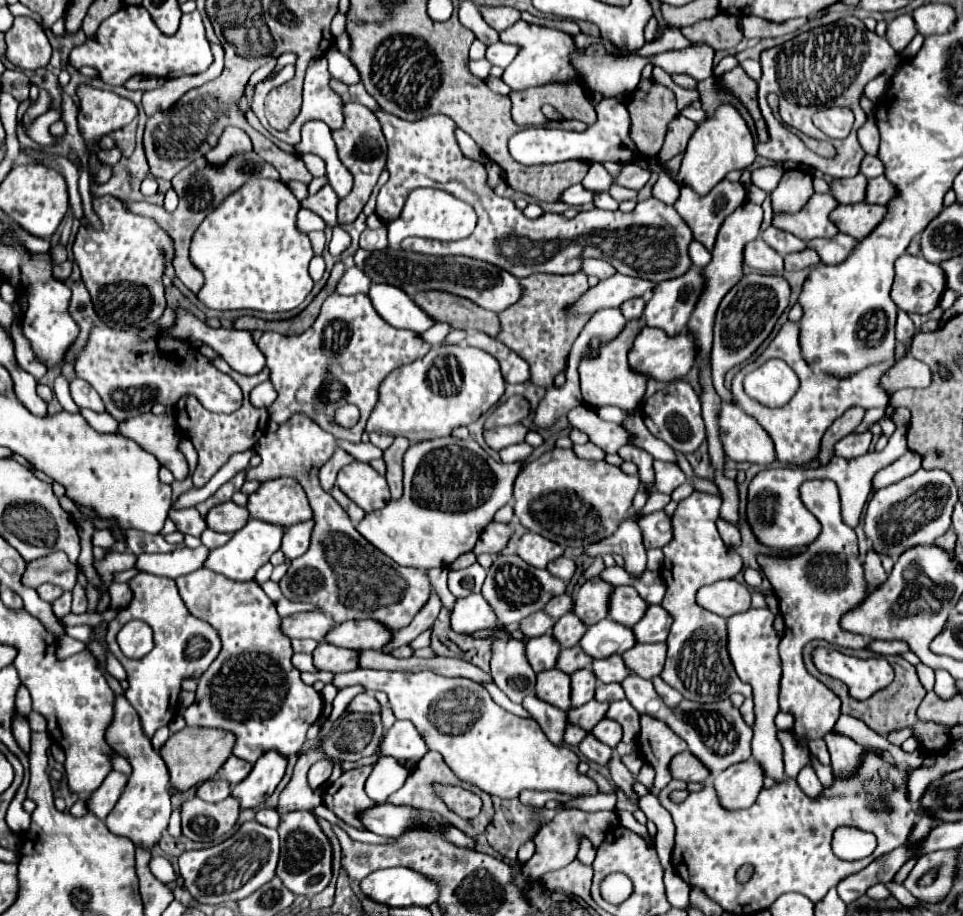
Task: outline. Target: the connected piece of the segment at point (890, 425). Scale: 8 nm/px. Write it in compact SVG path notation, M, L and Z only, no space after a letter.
M888 404L888 408L886 408L886 414L882 416L882 420L878 422L880 424L880 428L882 428L882 432L886 434L886 436L892 436L894 434L894 428L896 428L896 424L894 424L894 420L892 420L892 414L894 414L894 406L892 404Z

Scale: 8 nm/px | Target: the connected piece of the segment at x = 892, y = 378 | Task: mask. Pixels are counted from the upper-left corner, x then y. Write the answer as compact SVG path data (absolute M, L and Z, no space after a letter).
M906 356L900 364L894 364L880 378L880 386L884 386L888 394L894 394L894 390L900 388L908 388L908 386L918 388L928 384L930 384L930 368L912 356Z

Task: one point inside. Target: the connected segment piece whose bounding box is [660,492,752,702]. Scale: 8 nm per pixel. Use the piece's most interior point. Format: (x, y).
(698, 666)

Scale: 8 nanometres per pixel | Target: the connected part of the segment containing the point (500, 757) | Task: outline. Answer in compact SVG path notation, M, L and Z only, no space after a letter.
M356 668L354 672L336 674L334 682L336 688L346 688L354 684L362 684L368 690L382 690L386 692L390 700L390 708L398 720L410 720L418 734L426 740L430 750L438 750L446 764L454 770L456 776L460 776L464 782L478 786L480 790L498 796L498 798L516 798L520 790L558 790L566 794L580 794L580 796L592 796L598 792L592 778L578 772L580 758L578 754L568 746L556 746L552 744L546 734L542 732L540 724L530 718L518 718L506 710L502 710L488 694L488 690L468 678L448 678L440 676L436 672L424 670L424 672L390 672L390 670L364 670Z

